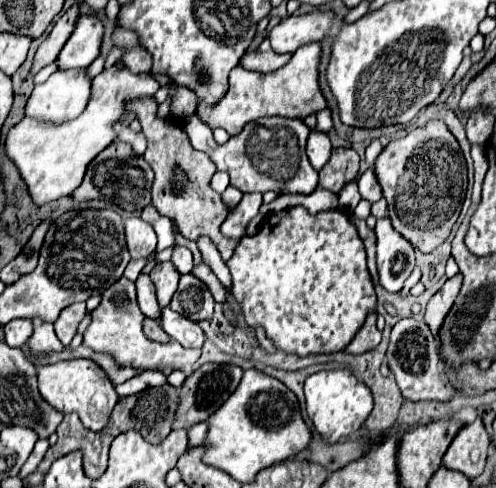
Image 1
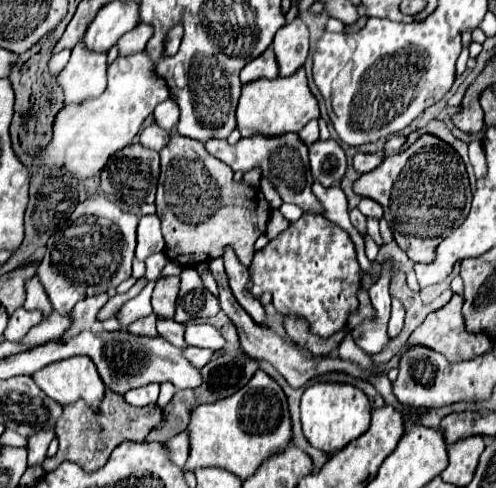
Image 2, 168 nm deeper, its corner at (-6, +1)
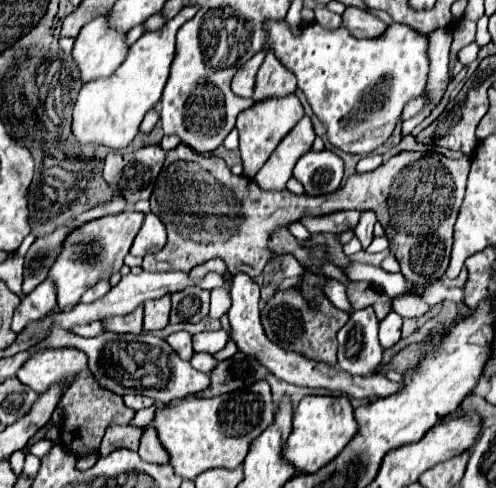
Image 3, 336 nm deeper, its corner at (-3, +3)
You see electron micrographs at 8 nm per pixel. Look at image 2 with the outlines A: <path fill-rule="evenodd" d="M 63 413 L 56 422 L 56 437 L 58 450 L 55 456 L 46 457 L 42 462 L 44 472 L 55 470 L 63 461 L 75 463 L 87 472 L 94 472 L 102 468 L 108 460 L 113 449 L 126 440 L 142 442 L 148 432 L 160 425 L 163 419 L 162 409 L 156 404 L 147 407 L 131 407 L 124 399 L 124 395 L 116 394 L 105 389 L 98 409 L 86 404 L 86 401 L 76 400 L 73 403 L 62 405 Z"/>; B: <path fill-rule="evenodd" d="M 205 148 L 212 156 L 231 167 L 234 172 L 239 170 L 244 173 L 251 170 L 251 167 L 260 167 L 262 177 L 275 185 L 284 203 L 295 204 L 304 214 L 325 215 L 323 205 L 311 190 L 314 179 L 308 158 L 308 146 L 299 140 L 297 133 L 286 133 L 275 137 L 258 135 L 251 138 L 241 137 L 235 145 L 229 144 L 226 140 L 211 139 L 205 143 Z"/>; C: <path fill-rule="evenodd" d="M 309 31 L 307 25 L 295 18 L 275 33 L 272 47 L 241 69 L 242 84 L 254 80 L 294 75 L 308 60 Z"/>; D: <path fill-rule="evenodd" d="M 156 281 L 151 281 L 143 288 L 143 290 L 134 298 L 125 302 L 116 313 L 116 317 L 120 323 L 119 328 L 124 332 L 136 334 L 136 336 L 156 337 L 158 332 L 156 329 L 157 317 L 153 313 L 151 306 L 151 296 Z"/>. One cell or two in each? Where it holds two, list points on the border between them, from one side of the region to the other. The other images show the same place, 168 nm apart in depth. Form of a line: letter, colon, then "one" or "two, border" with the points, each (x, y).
A: one
B: one
C: two, border (272, 47), (275, 62), (278, 76)
D: two, border (152, 313), (135, 319), (126, 328), (128, 330)

